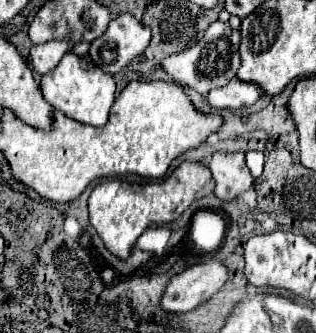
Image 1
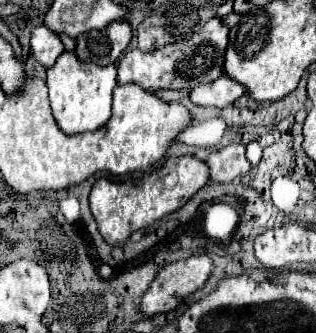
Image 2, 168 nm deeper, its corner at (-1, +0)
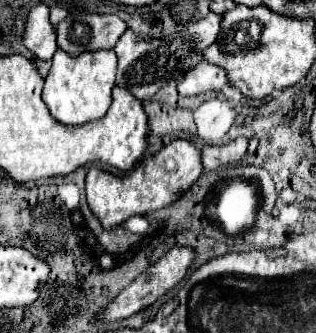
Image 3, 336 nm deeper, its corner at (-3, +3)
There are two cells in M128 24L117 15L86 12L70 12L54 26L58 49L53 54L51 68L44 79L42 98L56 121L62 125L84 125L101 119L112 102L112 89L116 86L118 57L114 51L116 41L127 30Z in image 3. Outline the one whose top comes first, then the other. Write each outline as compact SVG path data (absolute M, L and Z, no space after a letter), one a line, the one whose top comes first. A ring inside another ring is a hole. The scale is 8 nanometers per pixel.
M70 12L54 26L58 49L77 57L85 51L114 49L128 24L117 15Z
M57 49L42 91L43 101L52 117L62 125L84 125L101 119L111 106L117 64L118 57L114 49L85 51L77 57L69 55L63 49Z

